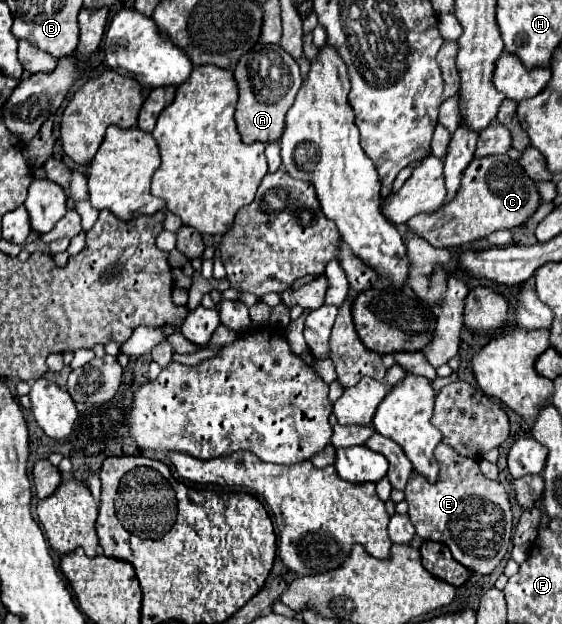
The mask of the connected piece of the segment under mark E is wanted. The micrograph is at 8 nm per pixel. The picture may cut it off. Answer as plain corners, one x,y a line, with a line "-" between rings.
440,443
434,451
434,457
440,465
440,479
436,485
430,485
422,475
414,473
406,485
406,503
408,503
408,515
416,527
416,533
422,539
428,541
440,541
444,543
452,557
462,563
466,569
480,573
480,575
490,575
508,555
512,549
512,527
514,527
514,517
512,517
512,505
508,499
506,489
498,481
486,479
482,473
478,473
478,461
470,457
458,455
450,445

